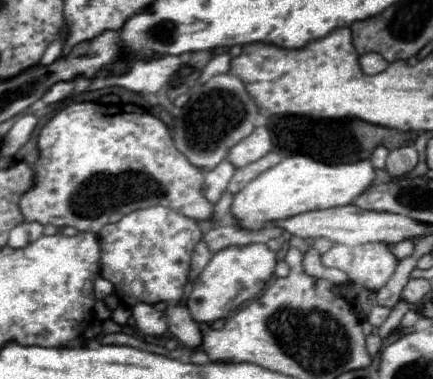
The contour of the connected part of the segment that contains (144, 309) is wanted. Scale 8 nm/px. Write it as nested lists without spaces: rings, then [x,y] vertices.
[[[137,303],[133,307],[133,317],[137,329],[145,335],[161,335],[167,331],[167,305],[165,303]]]

